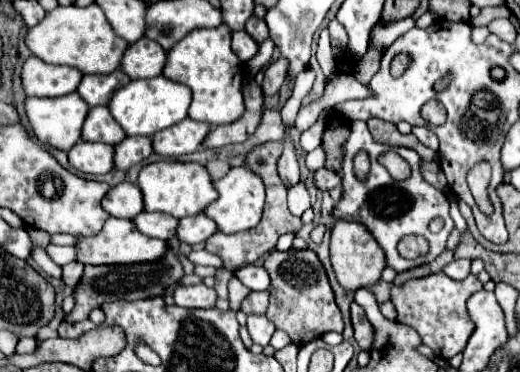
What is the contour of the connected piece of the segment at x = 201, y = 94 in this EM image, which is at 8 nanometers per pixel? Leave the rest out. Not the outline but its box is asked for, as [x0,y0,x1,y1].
[163,25,245,125]

